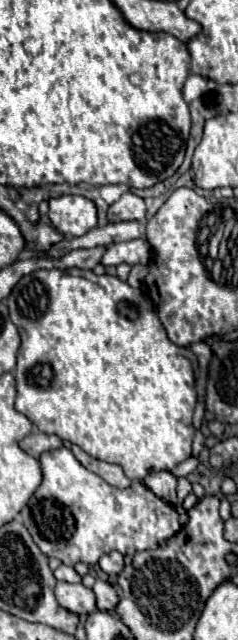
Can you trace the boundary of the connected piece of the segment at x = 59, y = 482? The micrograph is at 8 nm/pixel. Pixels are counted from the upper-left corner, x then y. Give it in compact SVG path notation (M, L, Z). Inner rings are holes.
M67 448L43 452L39 462L41 462L41 470L43 470L43 482L27 504L27 518L23 518L23 512L21 512L21 522L25 524L25 528L29 530L29 534L35 540L35 544L47 558L59 558L65 566L75 566L77 562L95 566L103 554L113 552L113 550L117 550L125 556L133 556L139 550L155 550L181 530L179 514L175 512L175 508L171 504L167 504L165 500L157 498L139 480L133 482L129 488L119 490L119 488L107 484L97 474L83 468L77 462L77 458L73 456L73 452Z

